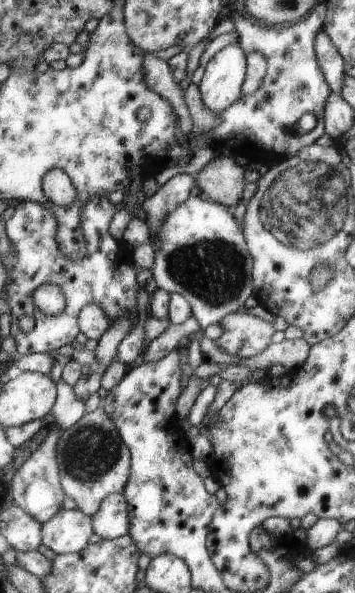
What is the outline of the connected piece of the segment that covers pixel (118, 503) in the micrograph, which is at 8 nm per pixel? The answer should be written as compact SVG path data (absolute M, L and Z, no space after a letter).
M111 494L92 515L93 531L104 539L117 539L129 533L129 509L123 494Z

